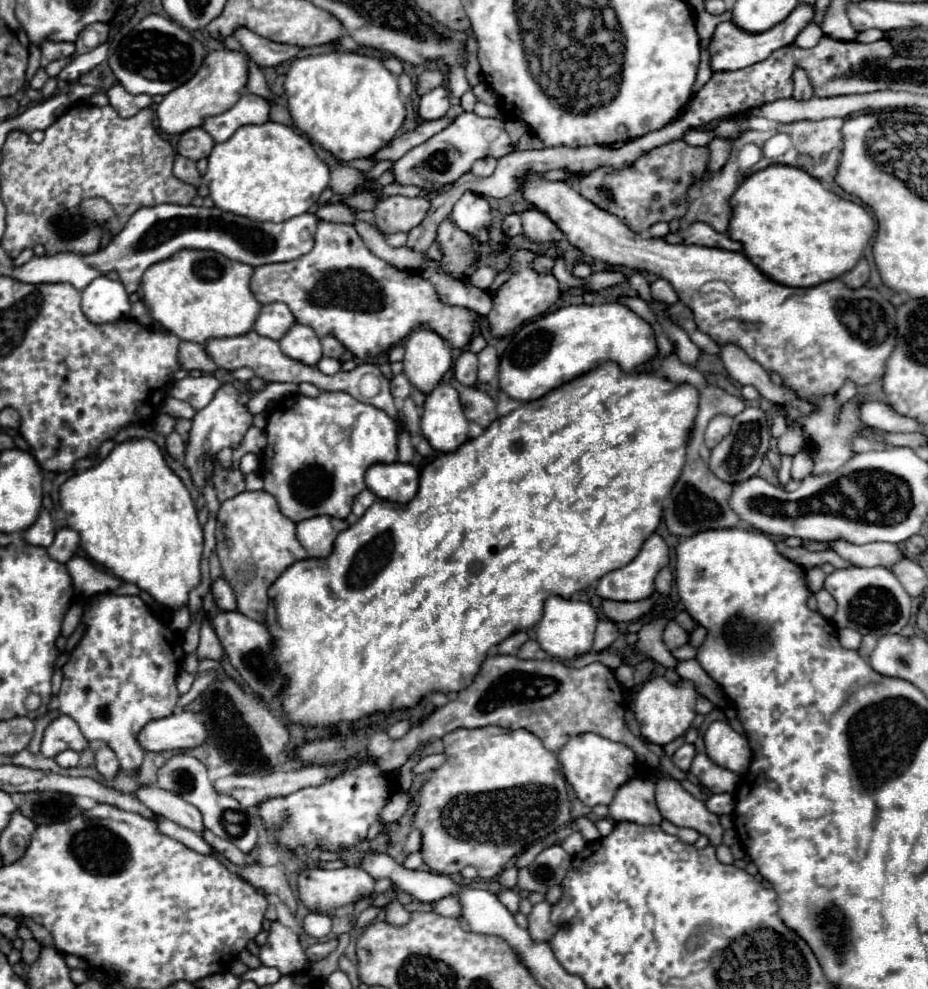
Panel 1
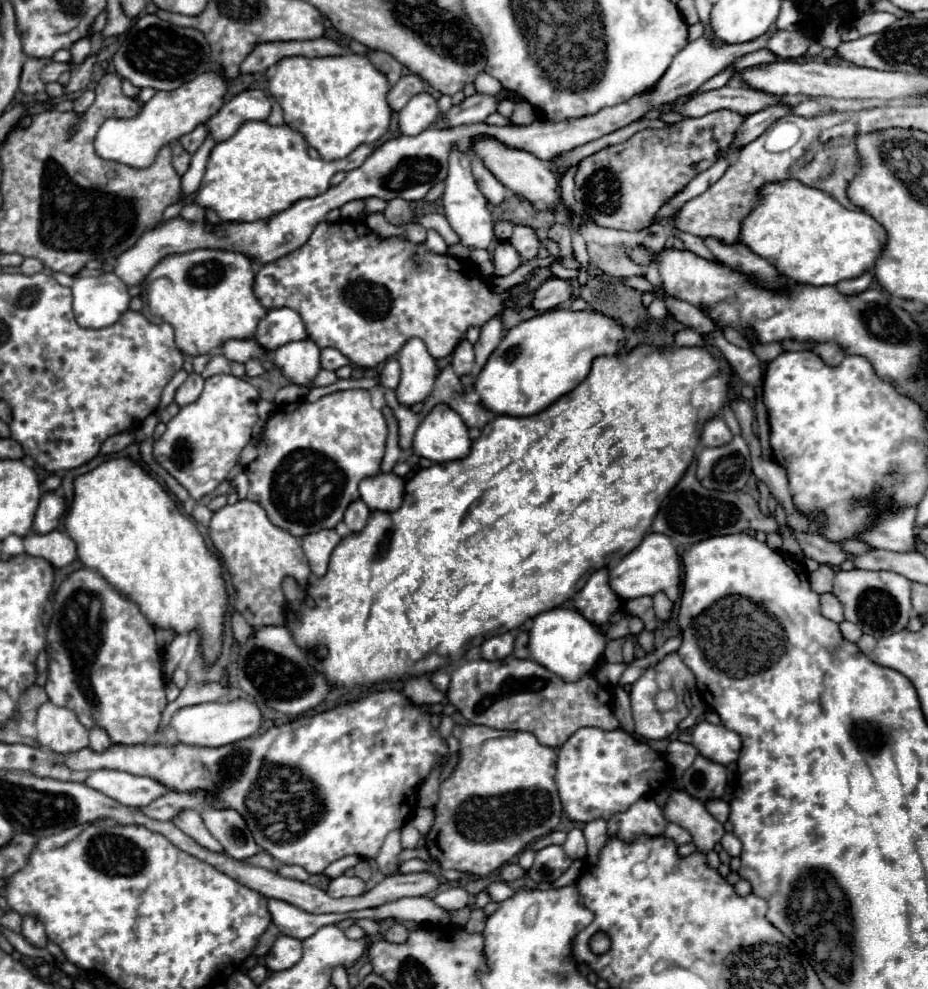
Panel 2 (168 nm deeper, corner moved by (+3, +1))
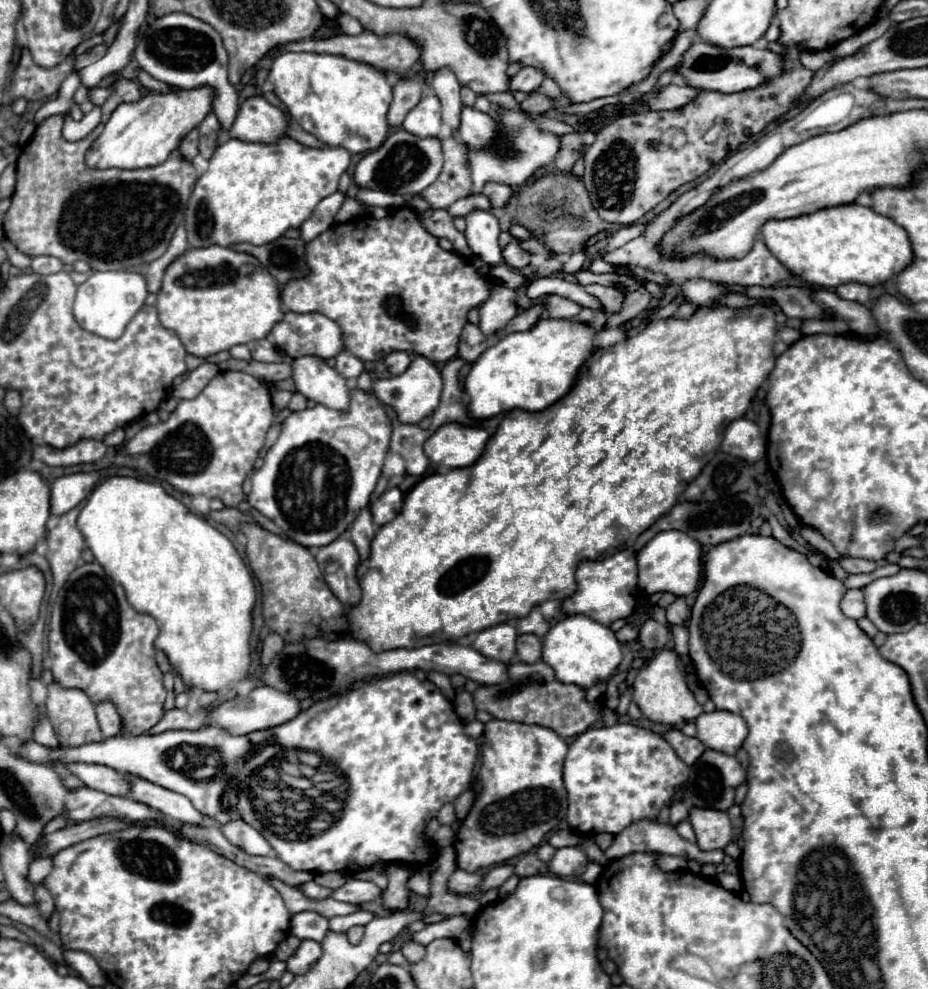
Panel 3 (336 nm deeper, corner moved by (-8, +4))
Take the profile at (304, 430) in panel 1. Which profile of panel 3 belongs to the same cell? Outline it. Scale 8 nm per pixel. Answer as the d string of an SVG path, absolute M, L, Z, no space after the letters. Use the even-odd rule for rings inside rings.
M352 389L350 407L346 411L336 411L324 405L294 411L282 423L276 443L264 457L264 465L256 473L252 473L252 491L248 495L248 503L262 515L272 519L296 543L304 547L322 547L338 539L354 521L358 511L362 507L368 507L370 495L374 493L378 477L382 473L390 435L392 421L386 415L382 403L370 391Z

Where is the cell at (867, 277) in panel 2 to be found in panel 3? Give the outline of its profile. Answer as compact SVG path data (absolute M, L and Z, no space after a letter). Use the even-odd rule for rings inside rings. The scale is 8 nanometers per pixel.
M844 283L840 287L836 287L836 295L842 297L842 299L848 299L848 301L858 301L858 303L864 303L868 305L870 301L870 289L868 285L862 285L862 283Z

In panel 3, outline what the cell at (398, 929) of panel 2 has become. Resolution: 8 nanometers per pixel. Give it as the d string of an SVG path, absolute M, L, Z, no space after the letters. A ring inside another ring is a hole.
M406 939L404 945L402 945L402 953L404 953L406 961L410 961L410 963L416 963L418 959L422 959L422 955L426 953L424 949L426 949L424 945L420 945L420 943L412 941L412 939Z

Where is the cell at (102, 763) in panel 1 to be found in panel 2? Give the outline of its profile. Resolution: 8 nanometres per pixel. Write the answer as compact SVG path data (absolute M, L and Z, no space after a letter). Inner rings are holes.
M93 726L93 728L89 730L89 740L91 740L89 748L93 748L95 752L103 752L103 750L107 750L107 748L111 746L109 734L107 734L103 728L99 728L99 726Z

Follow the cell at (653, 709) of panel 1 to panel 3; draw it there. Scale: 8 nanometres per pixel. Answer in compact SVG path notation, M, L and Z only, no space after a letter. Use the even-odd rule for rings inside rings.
M662 649L656 653L646 667L640 669L636 681L632 683L634 689L634 703L642 709L644 717L648 717L654 723L666 725L666 727L682 727L688 721L694 721L698 715L702 715L702 705L694 699L692 691L686 685L684 675L678 669L678 655L672 649Z

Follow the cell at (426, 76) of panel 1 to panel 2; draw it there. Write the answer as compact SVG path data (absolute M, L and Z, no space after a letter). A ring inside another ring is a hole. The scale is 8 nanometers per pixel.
M407 74L407 76L399 78L399 82L395 86L391 86L391 90L387 94L389 108L393 112L399 112L413 96L421 94L423 90L425 90L425 82L417 74Z

